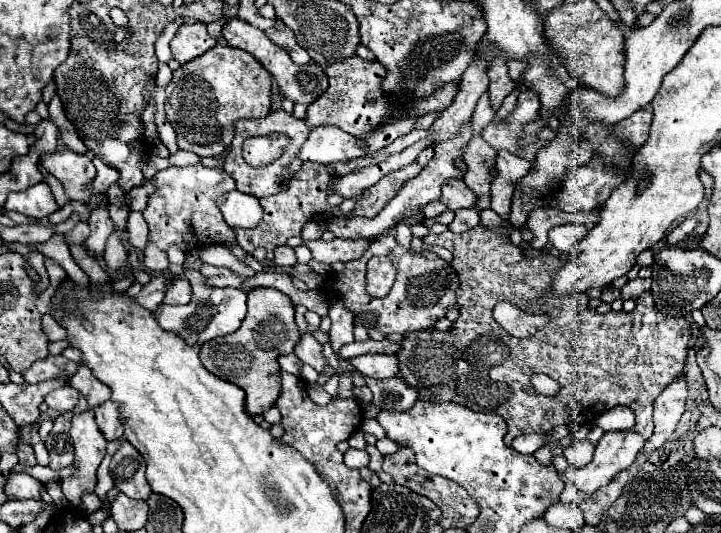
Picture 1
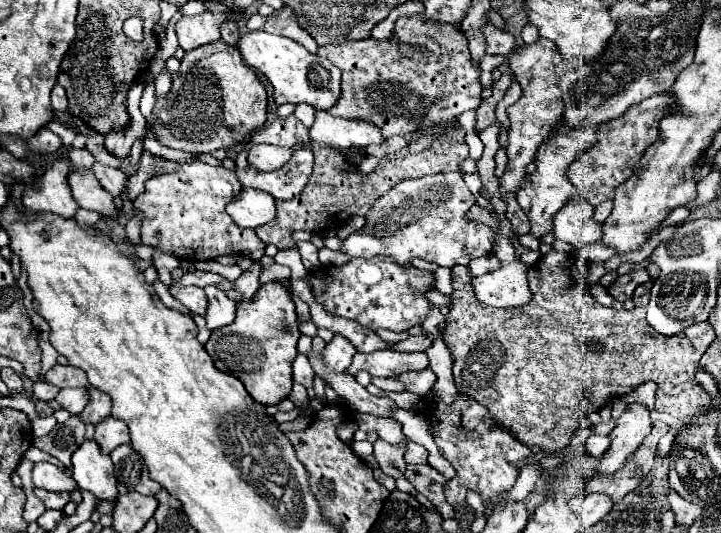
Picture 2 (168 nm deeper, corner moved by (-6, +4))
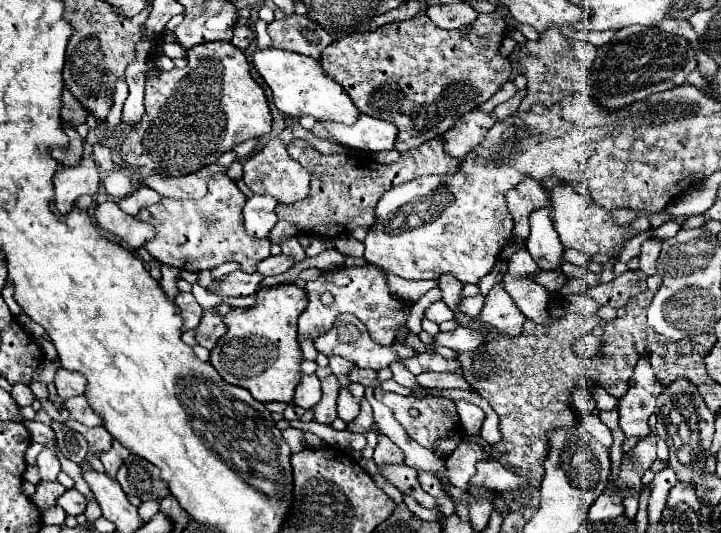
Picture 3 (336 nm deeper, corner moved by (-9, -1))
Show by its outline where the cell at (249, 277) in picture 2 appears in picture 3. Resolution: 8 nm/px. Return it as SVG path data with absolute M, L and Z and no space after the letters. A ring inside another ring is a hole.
M280 253L280 255L276 255L276 257L268 257L268 259L264 259L260 265L258 265L258 273L260 275L264 275L264 277L270 277L270 275L280 275L280 273L284 273L284 271L288 271L290 267L294 267L294 259L290 257L290 255L284 255L284 253Z

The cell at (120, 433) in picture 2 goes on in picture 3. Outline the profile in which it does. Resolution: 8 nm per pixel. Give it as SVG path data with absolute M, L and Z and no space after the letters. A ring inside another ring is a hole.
M112 441L112 449L100 457L102 465L106 467L106 475L110 479L116 479L116 473L120 469L120 465L124 463L124 459L130 455L130 451L120 443L120 441Z

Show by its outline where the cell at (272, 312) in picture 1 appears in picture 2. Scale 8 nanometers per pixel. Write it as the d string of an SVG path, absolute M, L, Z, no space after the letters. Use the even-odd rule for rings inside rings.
M267 282L259 288L255 302L237 306L237 318L233 324L211 332L205 350L221 372L231 374L245 384L257 404L269 406L279 404L291 392L291 364L297 356L297 340L299 322L289 290L279 282Z

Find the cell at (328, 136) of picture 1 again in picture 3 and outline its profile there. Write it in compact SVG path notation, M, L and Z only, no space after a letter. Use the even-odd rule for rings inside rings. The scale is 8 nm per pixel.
M360 115L360 119L352 127L334 123L324 123L324 127L334 135L338 143L362 151L394 149L394 141L398 135L398 127L394 123L374 119L370 115Z

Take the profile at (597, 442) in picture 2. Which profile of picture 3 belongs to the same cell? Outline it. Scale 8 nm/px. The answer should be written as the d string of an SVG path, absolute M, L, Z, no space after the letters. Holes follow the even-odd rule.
M588 413L588 415L584 415L582 417L582 423L586 425L586 429L602 443L602 445L606 445L606 447L610 447L612 445L612 435L610 435L610 429L598 419L598 415L594 415L594 413Z

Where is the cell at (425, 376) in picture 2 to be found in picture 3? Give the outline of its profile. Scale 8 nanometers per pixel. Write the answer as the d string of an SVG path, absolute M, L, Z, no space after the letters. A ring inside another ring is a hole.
M422 373L416 381L430 389L472 389L460 373Z

